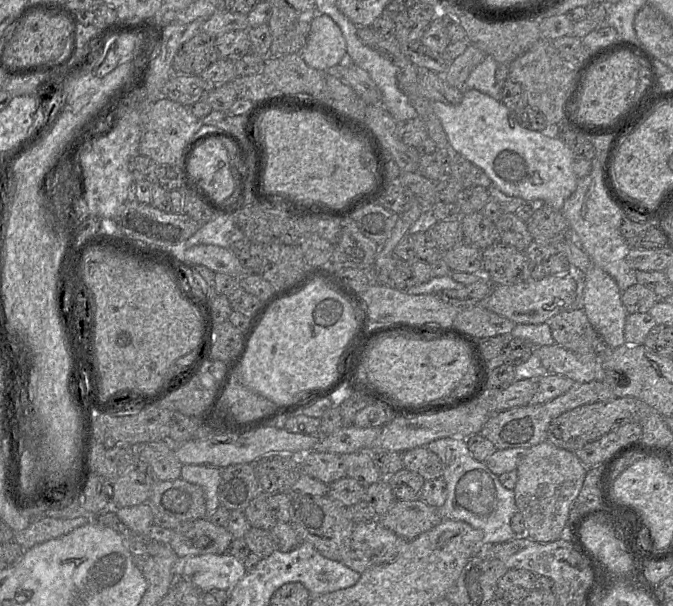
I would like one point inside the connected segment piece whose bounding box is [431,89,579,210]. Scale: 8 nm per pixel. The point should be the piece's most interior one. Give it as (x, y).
(538, 166)

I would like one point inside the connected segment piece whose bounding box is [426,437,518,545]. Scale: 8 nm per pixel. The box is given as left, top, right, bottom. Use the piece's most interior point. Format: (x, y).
(475, 495)

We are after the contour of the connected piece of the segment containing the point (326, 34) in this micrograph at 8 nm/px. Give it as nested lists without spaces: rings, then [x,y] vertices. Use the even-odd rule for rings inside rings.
[[[316,14],[301,51],[306,64],[322,72],[334,72],[346,60],[346,41],[339,26],[327,15]]]

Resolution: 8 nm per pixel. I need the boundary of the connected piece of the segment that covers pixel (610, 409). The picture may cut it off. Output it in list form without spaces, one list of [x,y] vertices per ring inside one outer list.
[[[616,397],[607,401],[586,404],[567,411],[551,423],[547,431],[547,441],[555,446],[575,452],[627,423],[641,423],[653,409],[644,401],[632,397]]]

